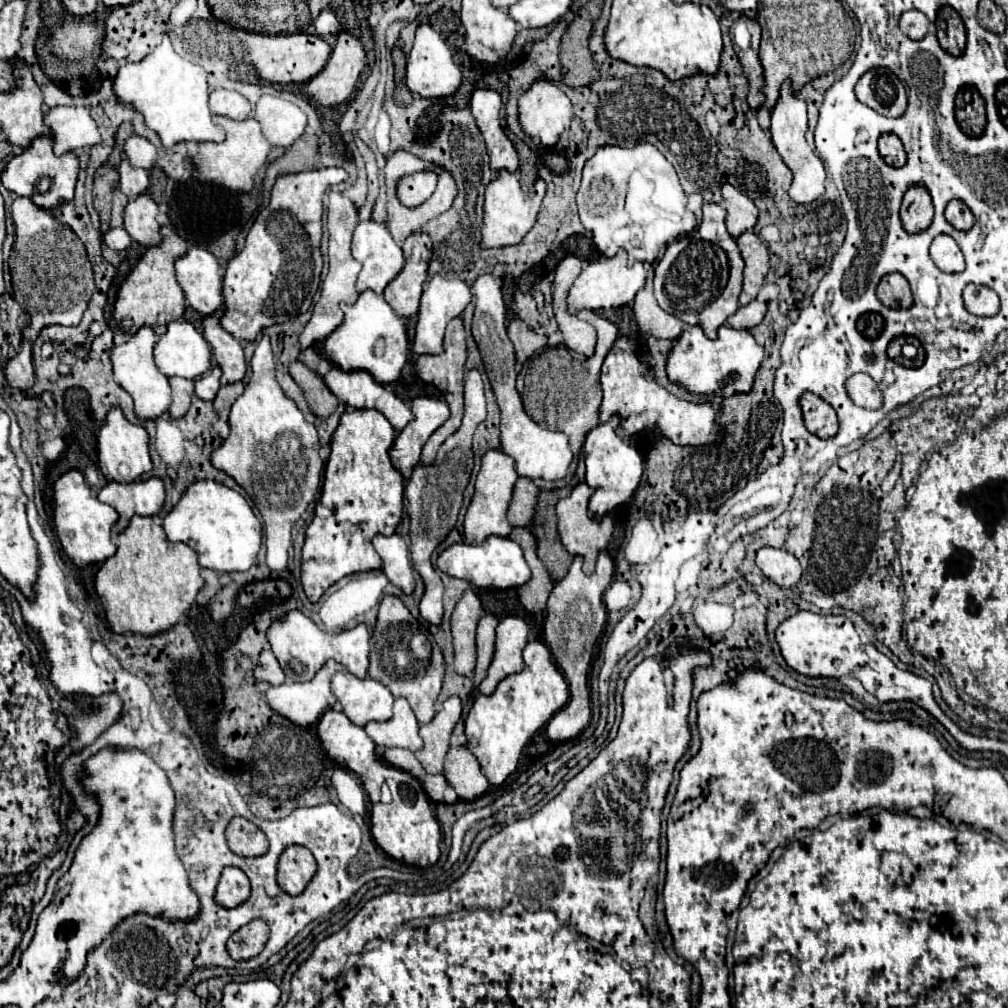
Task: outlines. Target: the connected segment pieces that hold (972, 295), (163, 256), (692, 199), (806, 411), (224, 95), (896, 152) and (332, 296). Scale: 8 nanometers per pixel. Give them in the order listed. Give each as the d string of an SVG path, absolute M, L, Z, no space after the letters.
M968 284L962 292L962 300L966 310L976 316L994 316L1000 310L1000 300L996 292L992 292L986 286Z
M172 226L162 228L162 242L158 246L148 248L148 252L140 258L136 268L128 274L124 284L120 286L116 304L114 304L114 320L120 324L126 314L132 316L134 326L130 332L136 332L142 326L150 326L156 334L164 334L168 322L182 318L184 308L186 308L186 298L176 282L176 272L174 272L174 260L184 256L188 250L186 242L172 230Z
M690 194L688 196L688 208L696 215L698 225L702 220L702 204L704 204L704 200L702 200L700 194Z
M804 392L800 396L800 408L804 416L804 424L808 432L812 432L818 438L832 438L838 432L838 420L836 412L830 404L826 404L820 396L812 392Z
M212 90L210 92L210 112L228 116L232 120L244 120L252 112L250 102L236 90Z
M882 134L878 140L878 150L880 150L880 156L884 156L884 160L890 166L896 166L896 168L904 166L906 152L904 152L904 146L896 134Z
M330 192L330 204L328 204L328 232L330 232L328 262L330 262L330 270L328 270L328 276L322 284L322 294L320 294L320 300L316 302L316 306L314 306L312 318L298 338L302 350L306 350L310 344L322 340L324 336L328 336L328 332L332 332L334 328L340 326L340 320L344 316L340 302L354 304L356 298L358 298L356 278L358 278L358 272L360 272L360 262L354 260L352 254L350 254L350 240L352 240L352 232L354 232L356 226L358 226L358 210L352 204L352 200L346 198L342 192Z

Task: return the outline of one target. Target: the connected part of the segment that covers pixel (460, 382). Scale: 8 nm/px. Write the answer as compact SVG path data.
M452 318L446 326L446 336L444 336L444 352L438 356L418 356L416 360L416 372L418 376L428 382L434 384L446 398L448 406L450 406L450 418L428 438L428 442L422 448L420 454L420 464L430 464L440 448L440 444L452 434L456 432L456 428L460 428L462 424L462 414L464 414L464 400L462 400L462 388L464 388L464 362L466 362L466 338L464 338L464 324L462 318Z

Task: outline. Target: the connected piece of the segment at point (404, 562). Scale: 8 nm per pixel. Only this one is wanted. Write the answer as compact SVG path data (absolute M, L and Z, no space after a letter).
M374 536L372 544L382 558L382 572L388 576L390 584L398 586L404 594L412 594L414 590L414 576L412 564L408 560L408 546L402 536Z

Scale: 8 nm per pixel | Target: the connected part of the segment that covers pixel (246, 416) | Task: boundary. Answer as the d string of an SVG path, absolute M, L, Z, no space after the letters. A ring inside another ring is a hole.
M264 334L254 350L252 356L252 378L246 384L246 390L242 396L236 398L230 410L230 434L222 442L220 448L212 452L212 464L232 476L252 498L256 508L262 514L264 520L264 532L266 532L266 564L270 570L284 570L288 564L288 552L292 546L292 528L298 522L298 518L304 514L308 504L314 500L318 488L320 488L320 472L322 472L322 460L318 456L320 442L318 432L314 424L308 424L298 410L298 406L282 392L282 388L276 382L274 376L274 354L270 348L270 336Z

